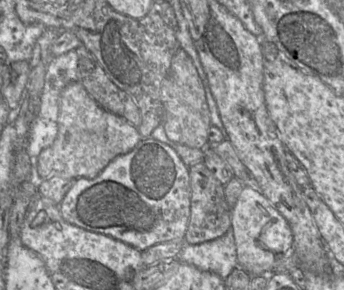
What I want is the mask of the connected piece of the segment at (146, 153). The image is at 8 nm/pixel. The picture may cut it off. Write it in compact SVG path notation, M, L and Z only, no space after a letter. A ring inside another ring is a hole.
M147 138L141 139L130 152L114 158L95 178L77 178L58 206L66 222L105 234L143 252L155 244L184 240L190 217L190 198L189 167L171 146Z

